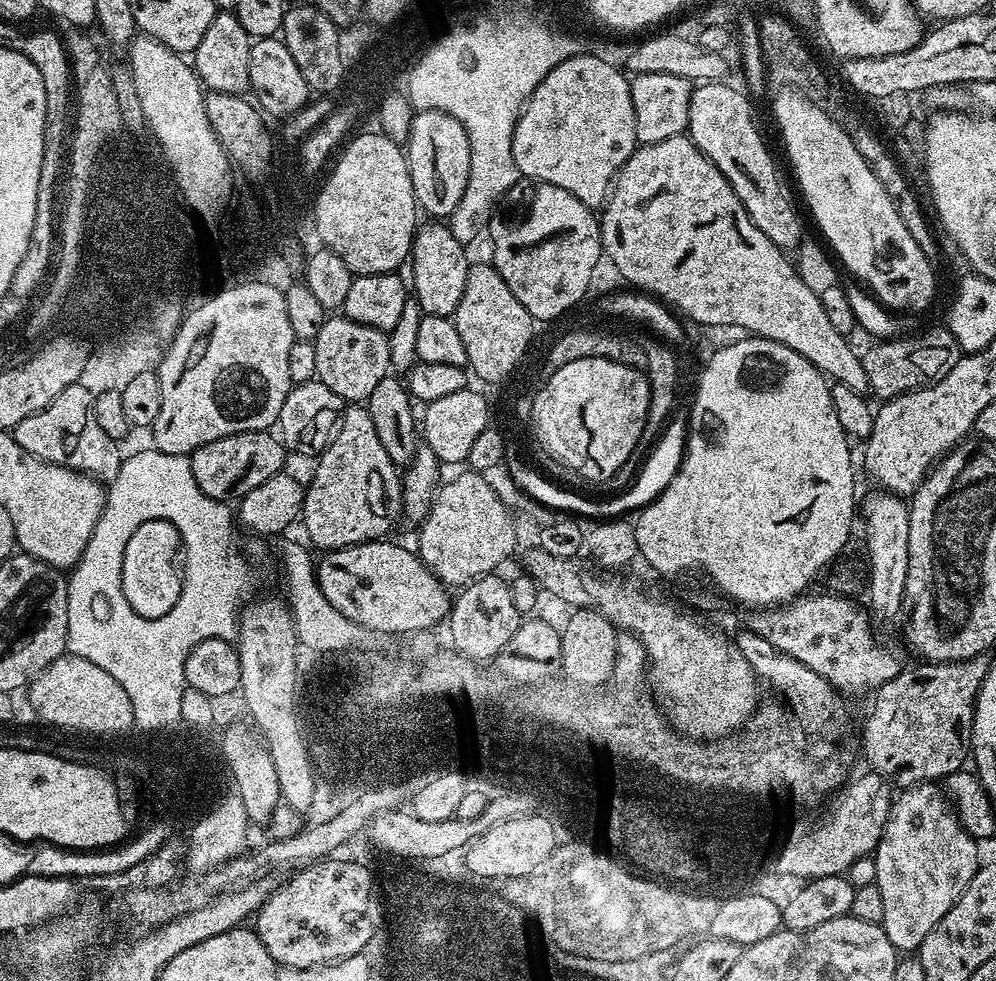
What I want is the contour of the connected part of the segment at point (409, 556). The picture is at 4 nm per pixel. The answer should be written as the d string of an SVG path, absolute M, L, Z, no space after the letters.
M391 539L371 540L365 544L355 544L323 553L315 565L316 581L320 583L322 594L338 614L346 614L350 622L368 628L374 634L380 632L424 632L443 621L450 612L449 589L424 565L415 551L391 544Z

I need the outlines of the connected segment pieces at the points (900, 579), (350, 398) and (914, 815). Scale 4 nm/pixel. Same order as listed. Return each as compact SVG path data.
M872 490L858 508L864 515L864 544L868 547L868 604L873 621L892 620L905 607L906 570L910 566L908 504L894 492Z
M343 314L329 315L328 321L318 330L318 338L314 341L314 358L318 361L316 379L322 381L334 394L338 394L346 402L364 402L374 391L374 386L382 382L382 378L390 372L390 346L385 333L370 326L362 326L362 322L354 322Z
M932 782L918 784L915 787L905 787L900 794L901 796L898 797L897 800L895 797L895 799L891 801L888 817L882 830L882 838L878 842L874 853L874 859L876 861L875 883L878 886L878 890L882 890L882 907L884 909L884 922L882 927L886 938L896 947L897 953L912 954L922 946L922 938L926 938L926 934L930 934L934 930L934 926L938 926L938 922L942 922L942 918L950 910L950 906L954 906L958 902L958 898L966 890L970 878L974 878L974 874L980 869L980 866L926 866L926 862L922 862L922 852L926 852L926 838L930 838L930 836L926 836L926 834L930 834L930 832L926 832L926 830L930 830L930 820L936 816L936 812L938 812L938 816L942 816L942 808L940 808L940 806L942 806L942 798L934 798L934 796L932 796Z

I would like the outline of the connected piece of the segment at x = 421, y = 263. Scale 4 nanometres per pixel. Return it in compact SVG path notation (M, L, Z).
M444 222L421 223L412 237L412 280L410 276L410 292L416 305L425 316L451 317L462 298L462 290L466 286L466 274L470 267L470 259L465 245L454 238L454 234Z

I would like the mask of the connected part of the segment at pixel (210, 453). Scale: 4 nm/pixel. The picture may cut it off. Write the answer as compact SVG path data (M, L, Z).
M271 431L239 432L226 438L214 438L214 442L206 442L206 446L198 446L188 456L190 470L194 470L194 482L198 482L198 490L206 494L206 498L217 502L224 500L239 501L240 497L250 494L266 478L274 478L284 467L286 449Z

